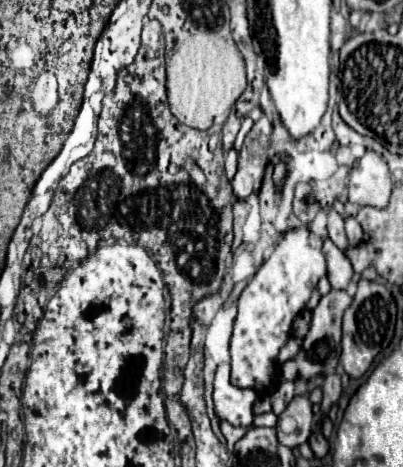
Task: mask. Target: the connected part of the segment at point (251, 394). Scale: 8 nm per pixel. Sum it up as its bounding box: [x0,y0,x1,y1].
[214,362,258,426]

